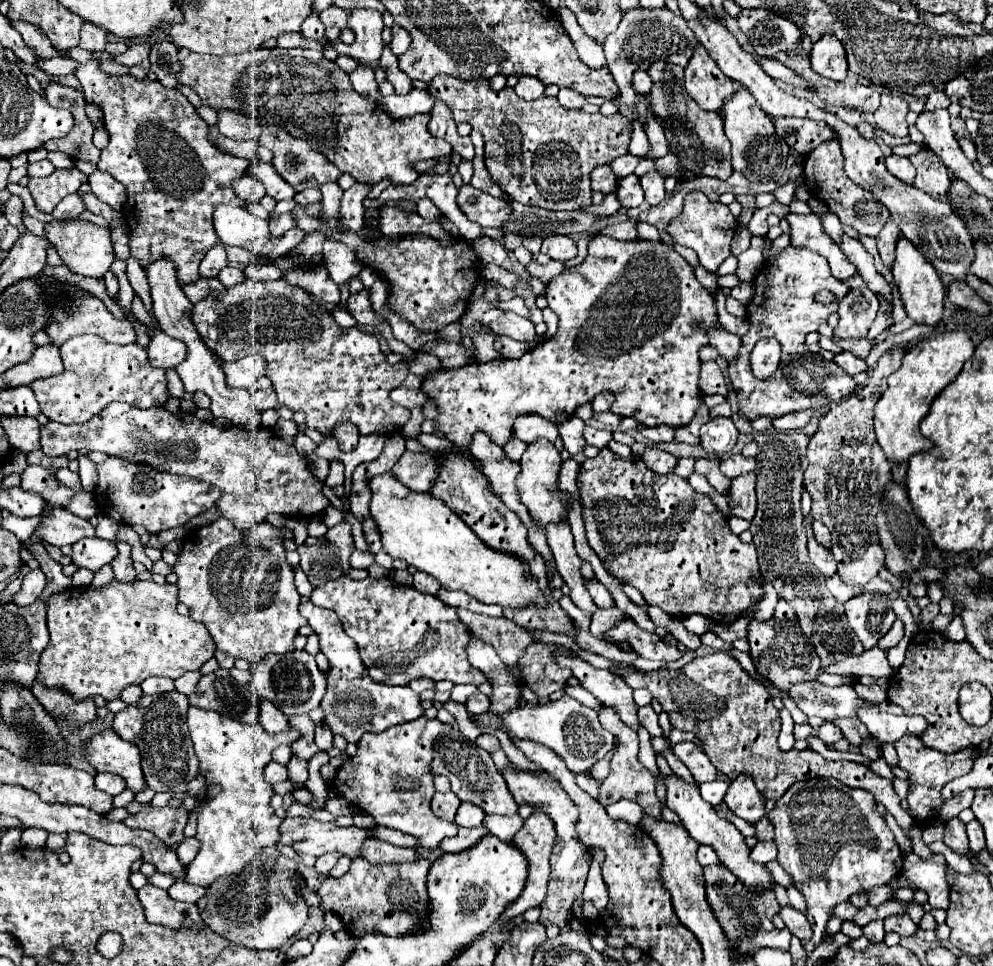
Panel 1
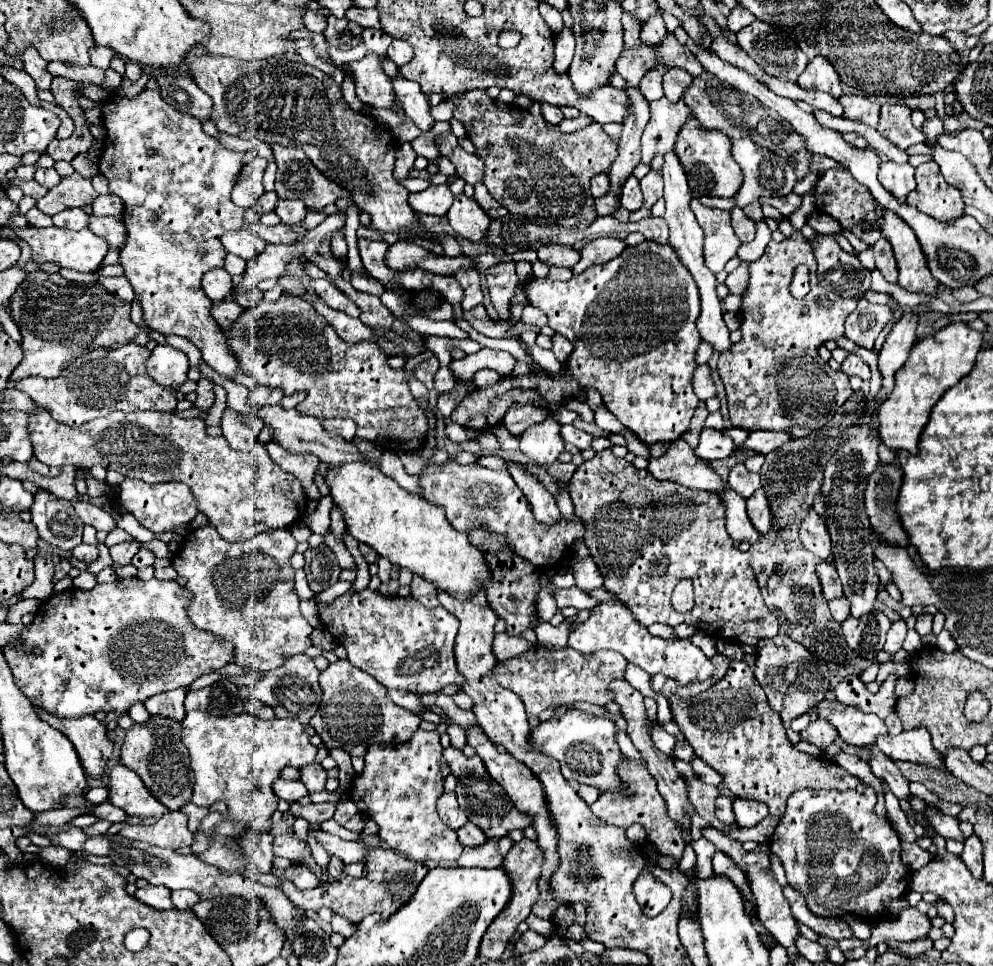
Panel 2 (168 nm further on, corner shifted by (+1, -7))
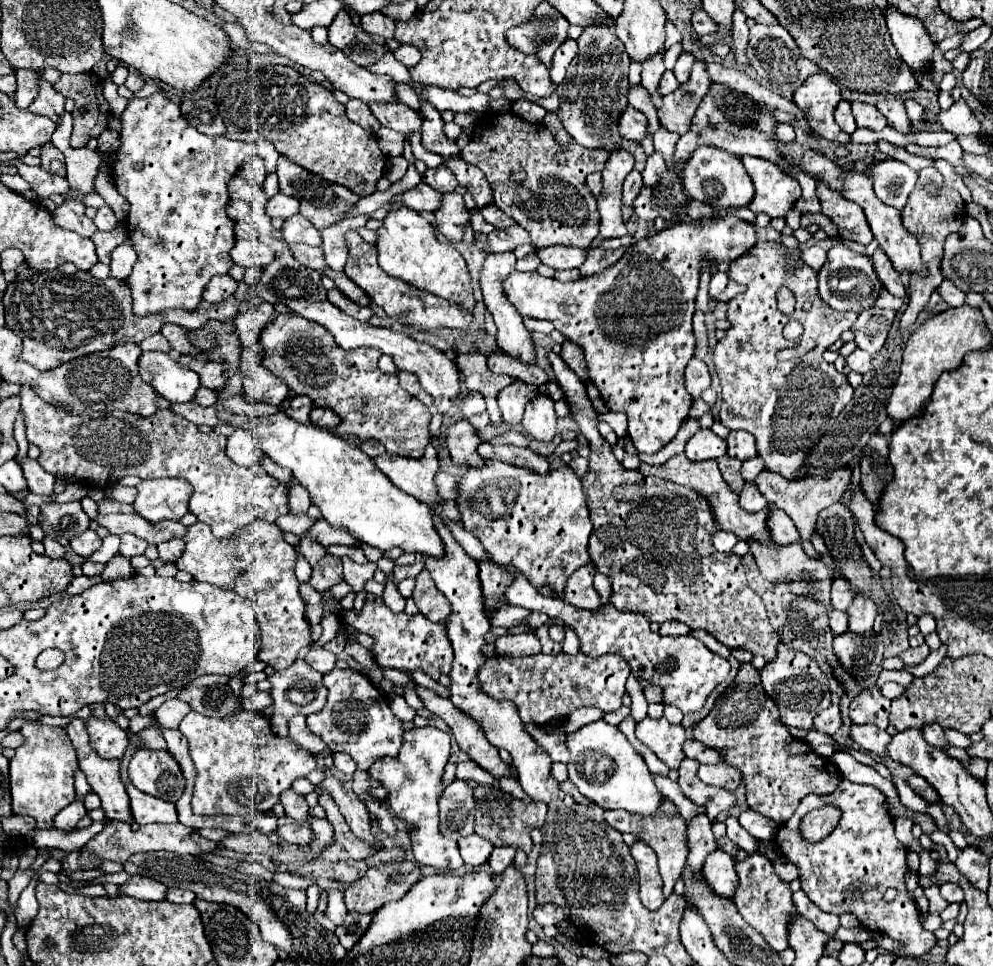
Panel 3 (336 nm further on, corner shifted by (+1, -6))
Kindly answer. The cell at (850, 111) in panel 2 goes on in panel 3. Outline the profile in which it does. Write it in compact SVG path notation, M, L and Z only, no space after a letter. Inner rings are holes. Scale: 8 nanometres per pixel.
M854 101L852 111L854 111L854 119L856 119L858 127L866 127L866 129L872 129L872 131L882 131L886 127L884 115L874 105Z

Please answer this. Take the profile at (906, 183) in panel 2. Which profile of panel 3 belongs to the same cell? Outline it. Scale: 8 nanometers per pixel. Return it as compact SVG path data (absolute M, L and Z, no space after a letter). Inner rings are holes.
M894 159L876 163L870 171L870 177L874 181L874 193L878 199L894 209L902 209L906 205L906 199L918 181L916 171Z

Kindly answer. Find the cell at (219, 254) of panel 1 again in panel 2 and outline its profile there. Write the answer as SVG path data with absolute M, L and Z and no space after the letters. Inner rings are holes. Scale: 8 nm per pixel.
M214 268L204 274L202 286L204 286L206 296L212 302L216 302L216 300L222 300L226 296L226 292L232 290L232 276L224 268Z

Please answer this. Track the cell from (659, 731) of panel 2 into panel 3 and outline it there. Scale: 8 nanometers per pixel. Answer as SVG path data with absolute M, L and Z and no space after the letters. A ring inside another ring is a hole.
M664 717L660 719L642 719L636 723L636 737L656 753L660 761L664 761L670 769L678 769L684 759L682 743L686 741L686 733L682 725L672 725Z

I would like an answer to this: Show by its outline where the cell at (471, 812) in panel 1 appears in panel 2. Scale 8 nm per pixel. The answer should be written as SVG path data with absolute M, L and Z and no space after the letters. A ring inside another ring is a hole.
M466 824L458 830L458 840L462 846L466 848L476 848L476 846L482 846L486 842L486 836L480 828L474 828L474 824Z

